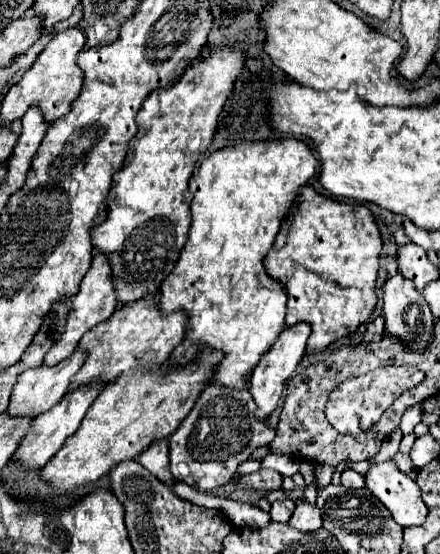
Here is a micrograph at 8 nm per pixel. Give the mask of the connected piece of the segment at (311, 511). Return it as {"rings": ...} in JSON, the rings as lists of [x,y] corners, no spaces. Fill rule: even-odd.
{"rings":[[[297,502],[297,508],[291,516],[291,520],[287,522],[291,528],[297,528],[301,532],[315,532],[323,526],[323,518],[321,518],[321,510],[309,502]]]}

